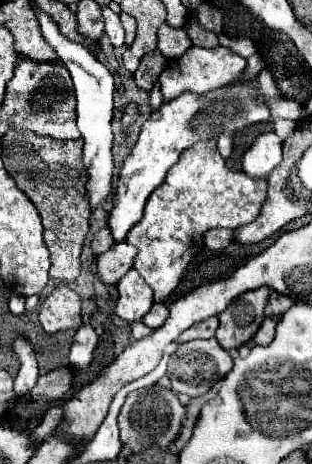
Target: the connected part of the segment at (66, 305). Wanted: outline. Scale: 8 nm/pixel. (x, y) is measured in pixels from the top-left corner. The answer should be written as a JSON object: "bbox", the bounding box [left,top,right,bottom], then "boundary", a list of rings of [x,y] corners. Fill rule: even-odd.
{"bbox":[38,286,82,334],"boundary":[[[58,286],[42,302],[38,318],[48,334],[70,328],[78,330],[78,326],[82,326],[80,310],[82,310],[80,296],[68,286]]]}

